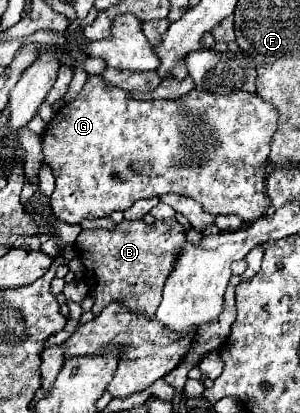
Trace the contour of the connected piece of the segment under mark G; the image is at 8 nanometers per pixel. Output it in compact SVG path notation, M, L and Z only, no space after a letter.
M89 76L85 86L81 88L81 94L77 96L77 100L63 106L55 114L55 118L47 124L47 130L43 132L45 162L51 166L51 172L55 176L55 192L51 194L53 214L67 224L79 224L83 218L95 220L95 218L109 216L113 210L123 212L141 198L155 198L155 196L161 198L165 194L183 194L183 196L199 202L203 206L203 210L207 210L213 216L235 214L235 216L243 218L243 222L255 222L255 218L261 218L267 212L267 208L271 206L267 200L267 194L265 194L265 176L267 176L265 168L267 168L267 158L269 158L269 142L277 130L277 118L279 118L279 114L269 102L265 102L257 94L249 94L249 92L231 92L231 94L219 96L219 94L211 94L207 90L191 90L189 94L181 96L179 100L133 100L133 98L129 98L127 92L123 92L115 86L107 86L101 76Z

